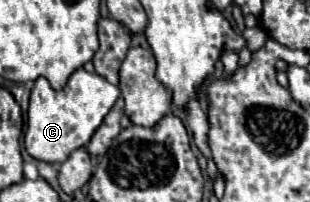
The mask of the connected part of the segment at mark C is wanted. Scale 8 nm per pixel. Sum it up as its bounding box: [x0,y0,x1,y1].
[24,68,120,164]

